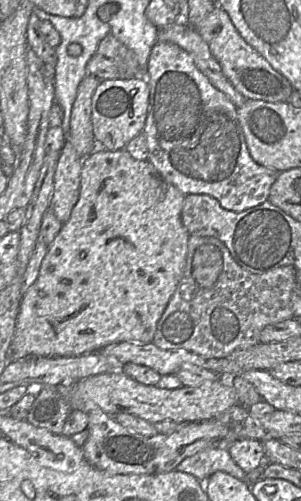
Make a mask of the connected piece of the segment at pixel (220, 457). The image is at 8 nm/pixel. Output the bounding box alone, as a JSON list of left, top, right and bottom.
[176,449,246,482]

